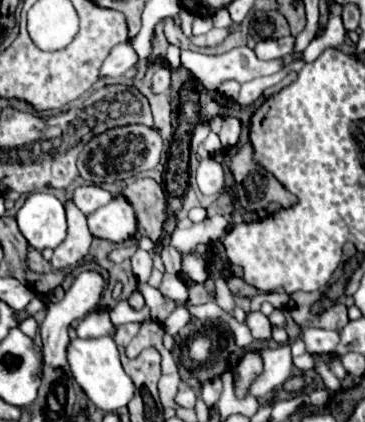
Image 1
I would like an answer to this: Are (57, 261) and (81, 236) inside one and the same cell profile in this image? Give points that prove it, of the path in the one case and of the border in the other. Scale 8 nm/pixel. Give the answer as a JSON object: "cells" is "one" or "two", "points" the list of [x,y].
{"cells":"one","points":[[70,259]]}

